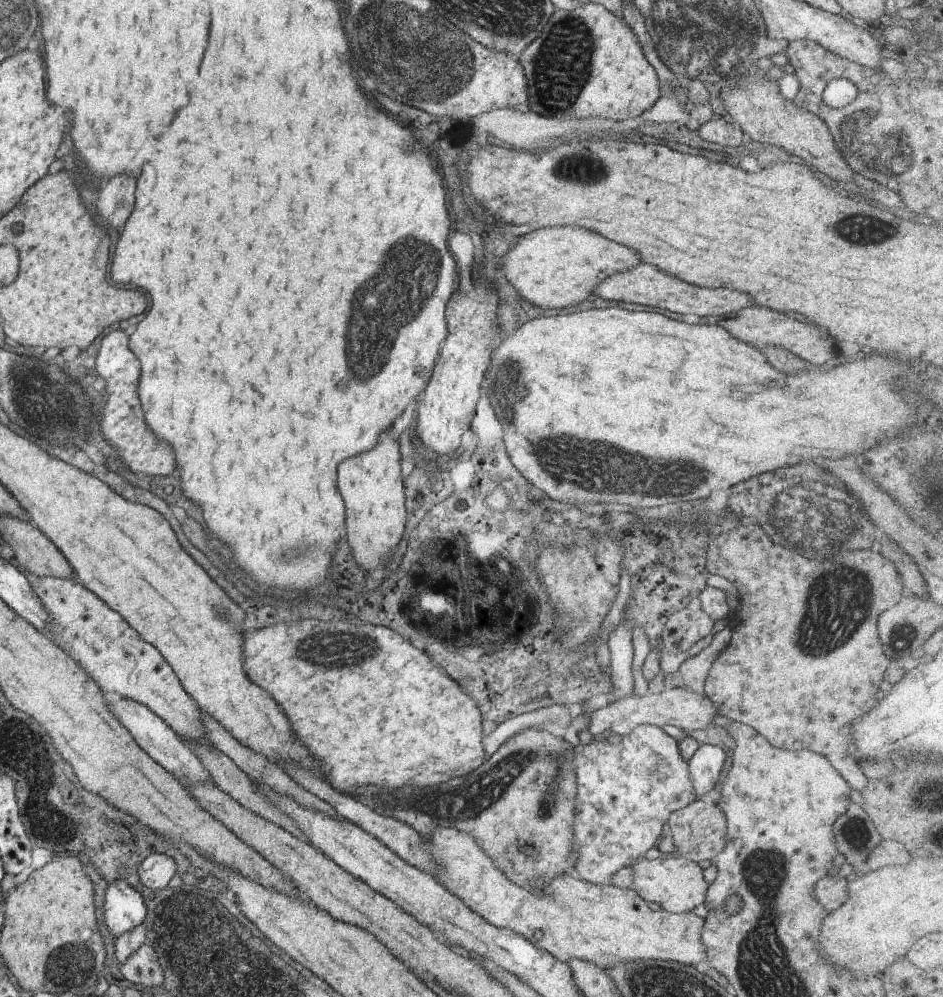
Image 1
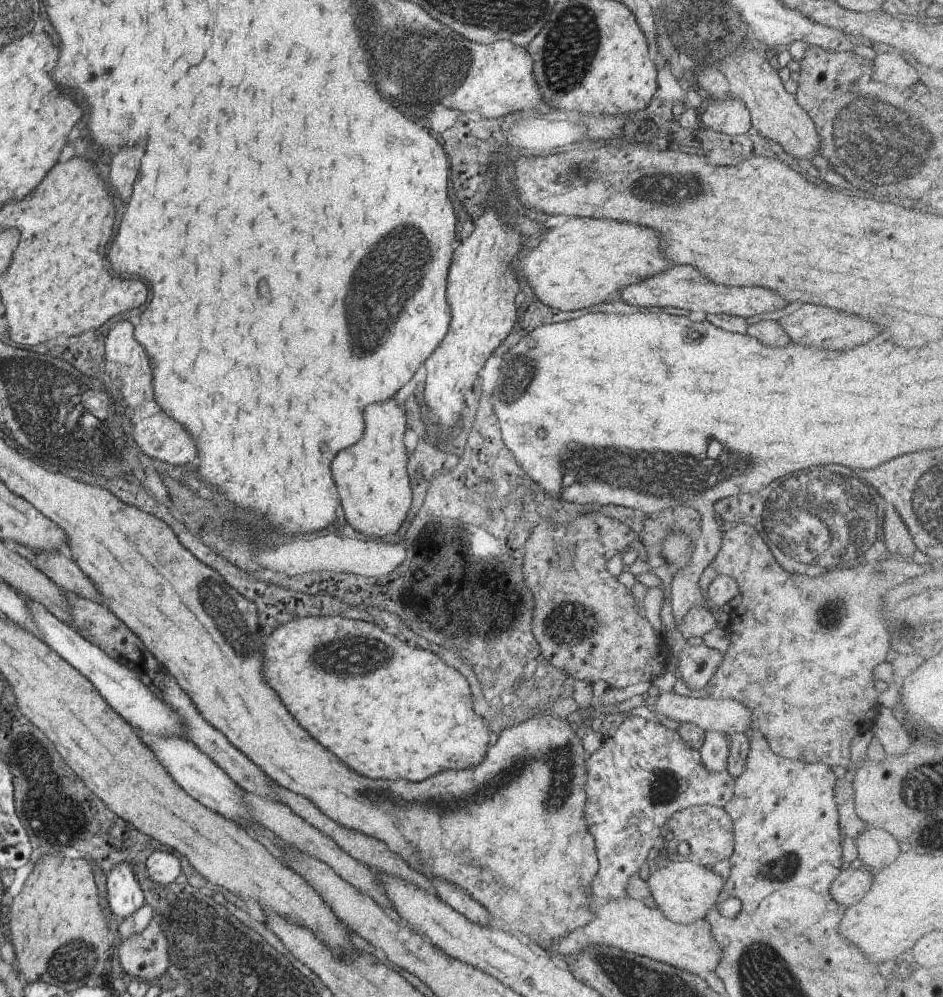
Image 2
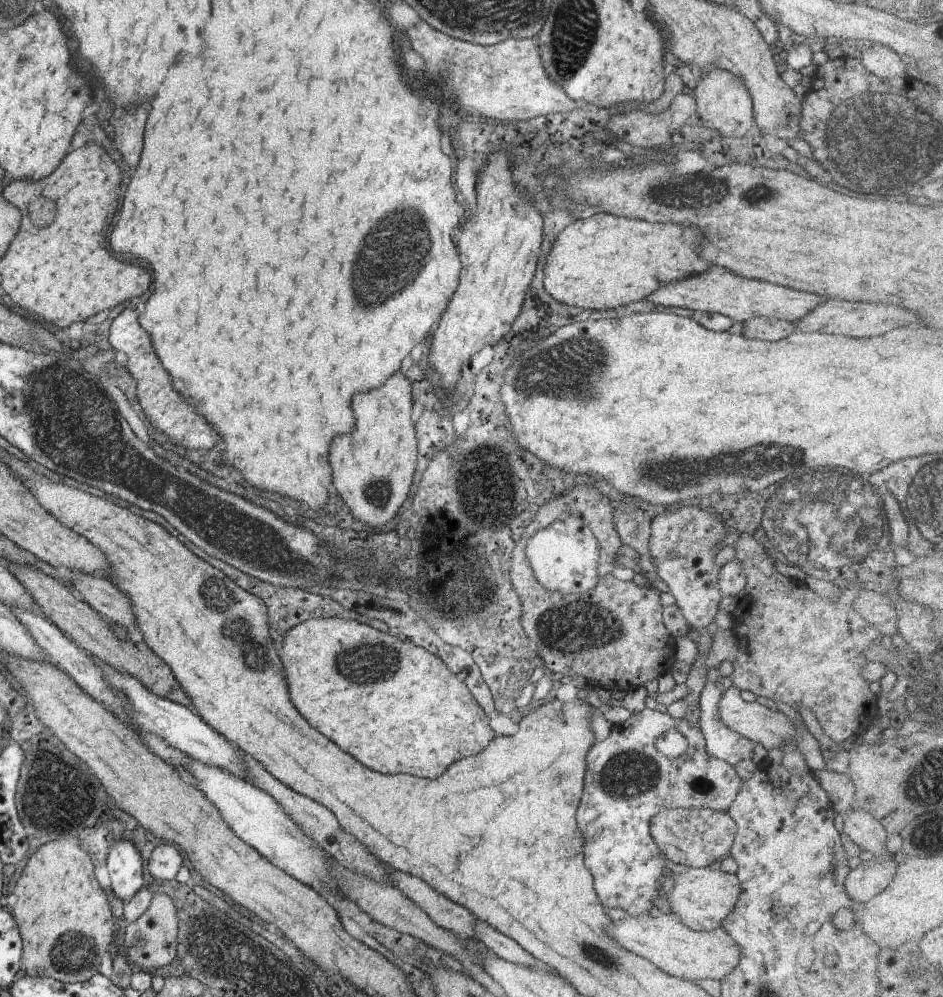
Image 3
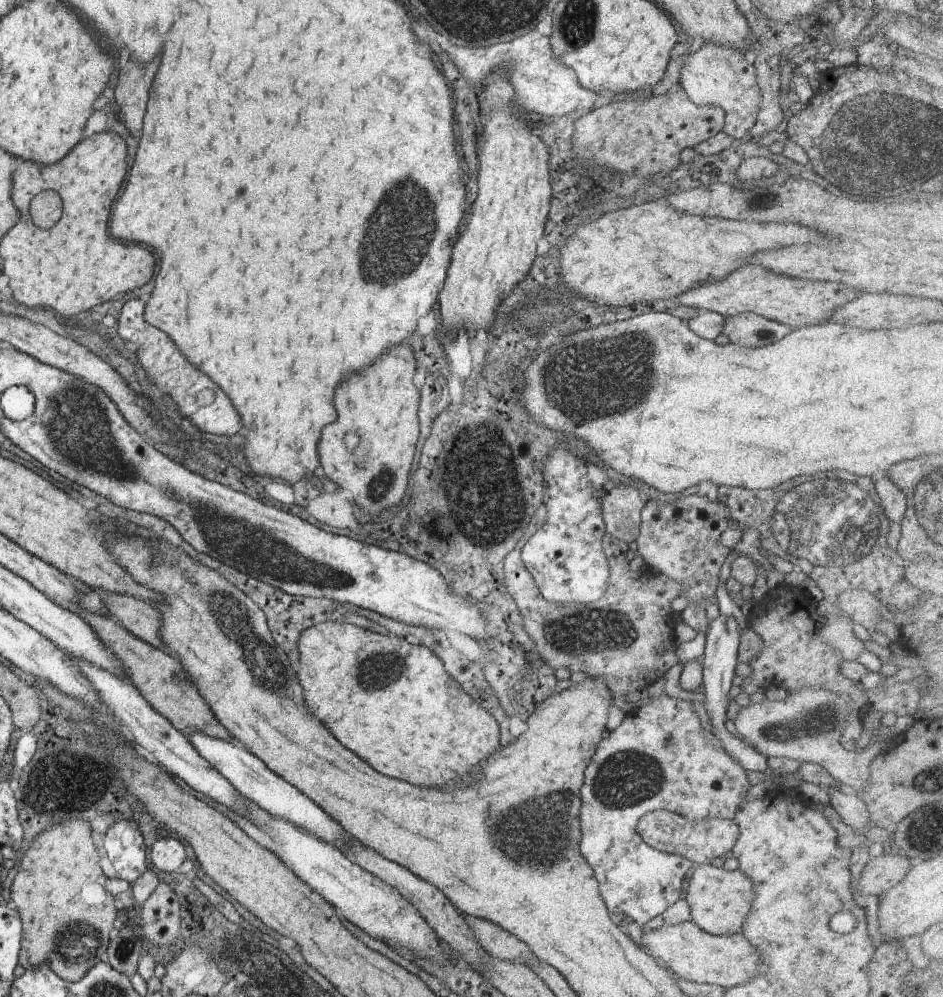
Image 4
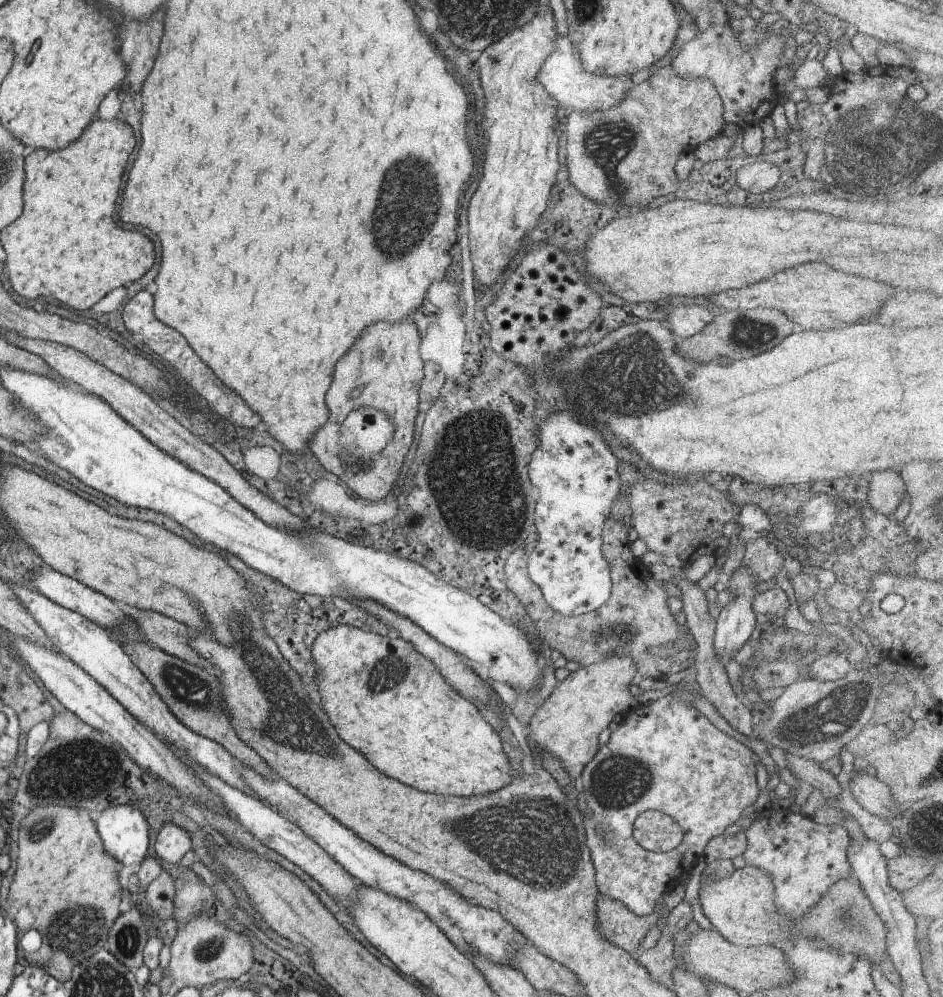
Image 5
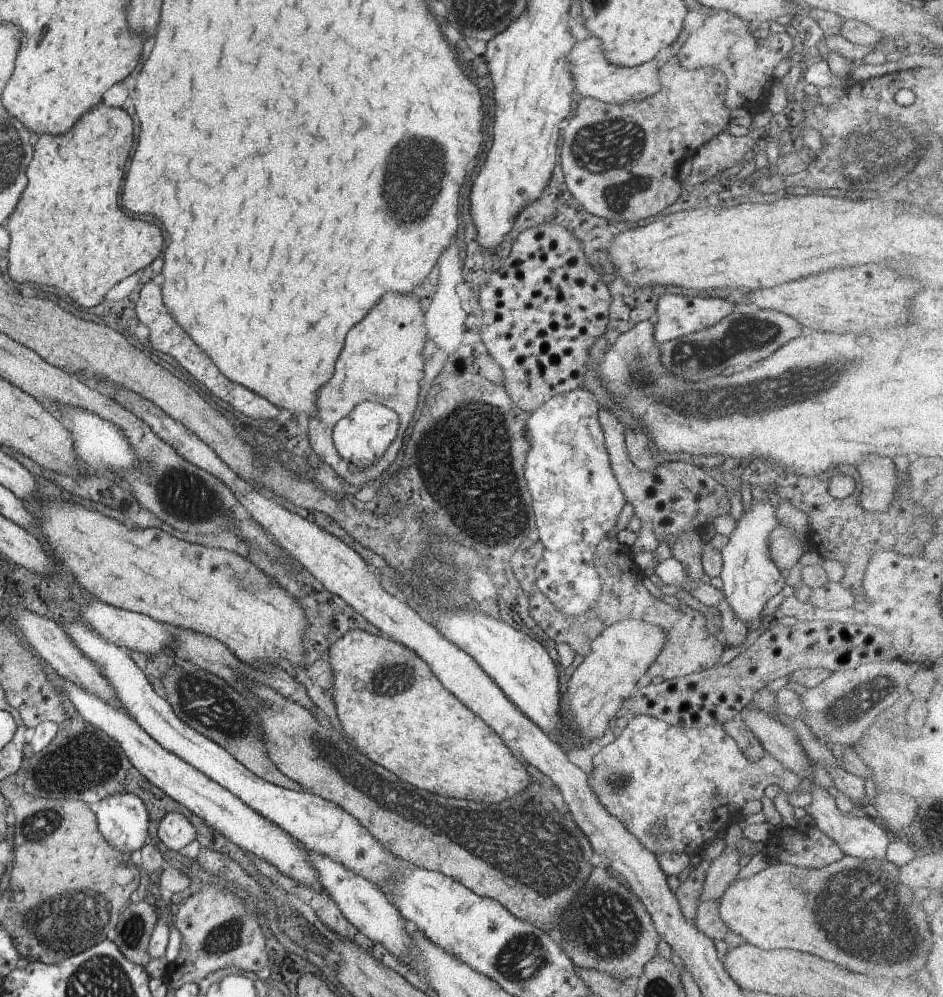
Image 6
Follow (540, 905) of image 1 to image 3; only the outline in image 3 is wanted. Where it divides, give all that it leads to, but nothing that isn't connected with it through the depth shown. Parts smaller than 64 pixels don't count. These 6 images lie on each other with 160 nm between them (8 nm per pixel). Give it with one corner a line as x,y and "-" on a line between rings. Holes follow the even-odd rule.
664,913
657,917
630,915
623,922
614,922
608,934
627,951
648,959
664,972
689,981
714,979
721,981
740,962
738,944
722,927
709,931
695,931
683,924
682,918

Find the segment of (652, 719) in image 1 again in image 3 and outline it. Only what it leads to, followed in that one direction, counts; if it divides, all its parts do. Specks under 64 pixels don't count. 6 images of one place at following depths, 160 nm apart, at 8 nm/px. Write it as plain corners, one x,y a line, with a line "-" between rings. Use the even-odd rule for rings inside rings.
736,686
728,688
722,697
719,715
728,728
749,738
754,743
762,744
767,751
772,750
772,748
782,748
786,744
786,740
791,740
793,745
796,744
794,737
796,736
796,729
792,727
788,717
785,717
778,710
759,704
757,701
746,702
740,695
740,689

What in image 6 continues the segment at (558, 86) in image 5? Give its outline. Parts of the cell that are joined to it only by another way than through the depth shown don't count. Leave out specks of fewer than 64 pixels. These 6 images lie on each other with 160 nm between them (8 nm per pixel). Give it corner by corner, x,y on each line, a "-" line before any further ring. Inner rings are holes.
592,36
585,41
578,40
575,47
569,52
568,58
573,66
575,90
584,97
610,104
625,103
654,96
661,89
659,73
662,67
660,62
652,59
633,67
611,63
605,53
602,39
598,36

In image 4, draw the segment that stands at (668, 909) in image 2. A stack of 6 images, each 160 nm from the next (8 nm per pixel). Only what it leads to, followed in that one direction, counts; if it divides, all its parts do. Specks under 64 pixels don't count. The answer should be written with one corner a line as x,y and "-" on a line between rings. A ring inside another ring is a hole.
698,863
691,879
687,880
685,895
691,908
691,920
703,931
716,936
740,933
753,905
753,882
739,869
727,871
712,863

